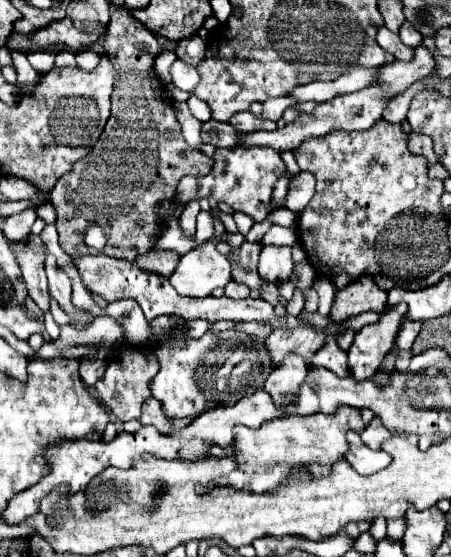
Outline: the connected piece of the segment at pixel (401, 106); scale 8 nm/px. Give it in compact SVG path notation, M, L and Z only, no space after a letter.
M419 80L417 84L413 84L409 90L405 90L403 94L395 96L393 100L387 102L385 110L383 110L383 118L389 122L403 122L407 118L407 110L409 110L409 102L415 94L423 92L423 90L435 90L431 84L425 84L425 80Z

